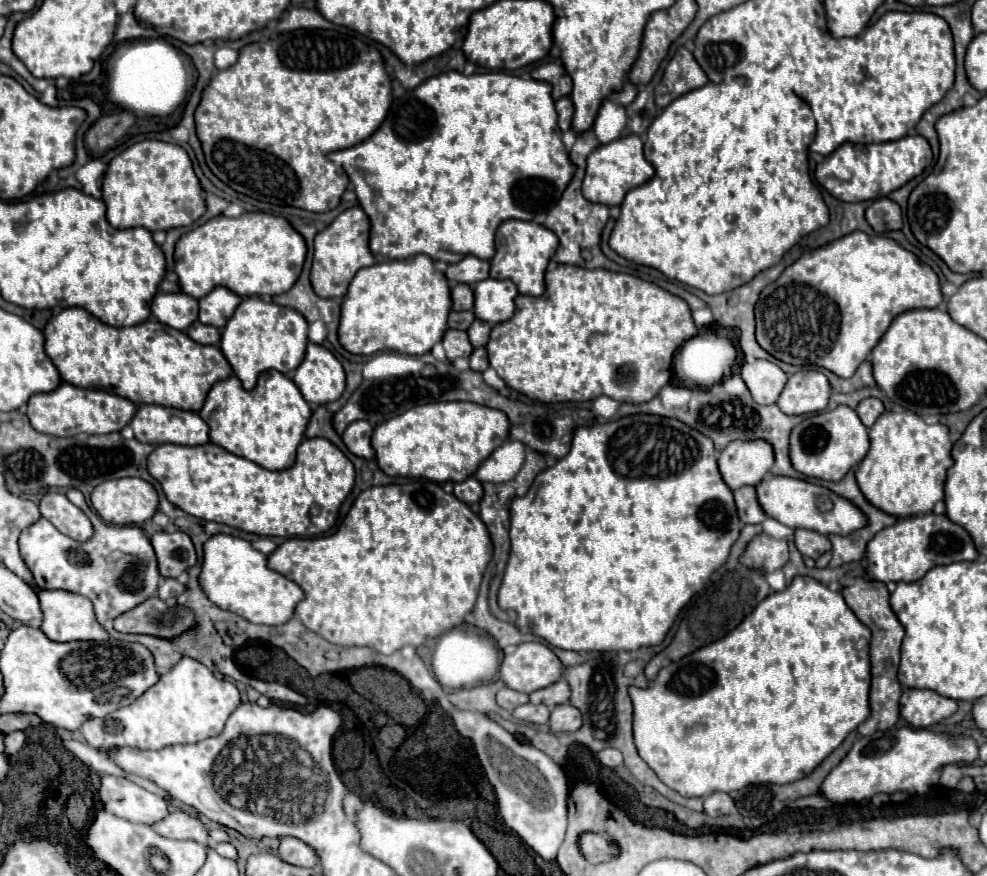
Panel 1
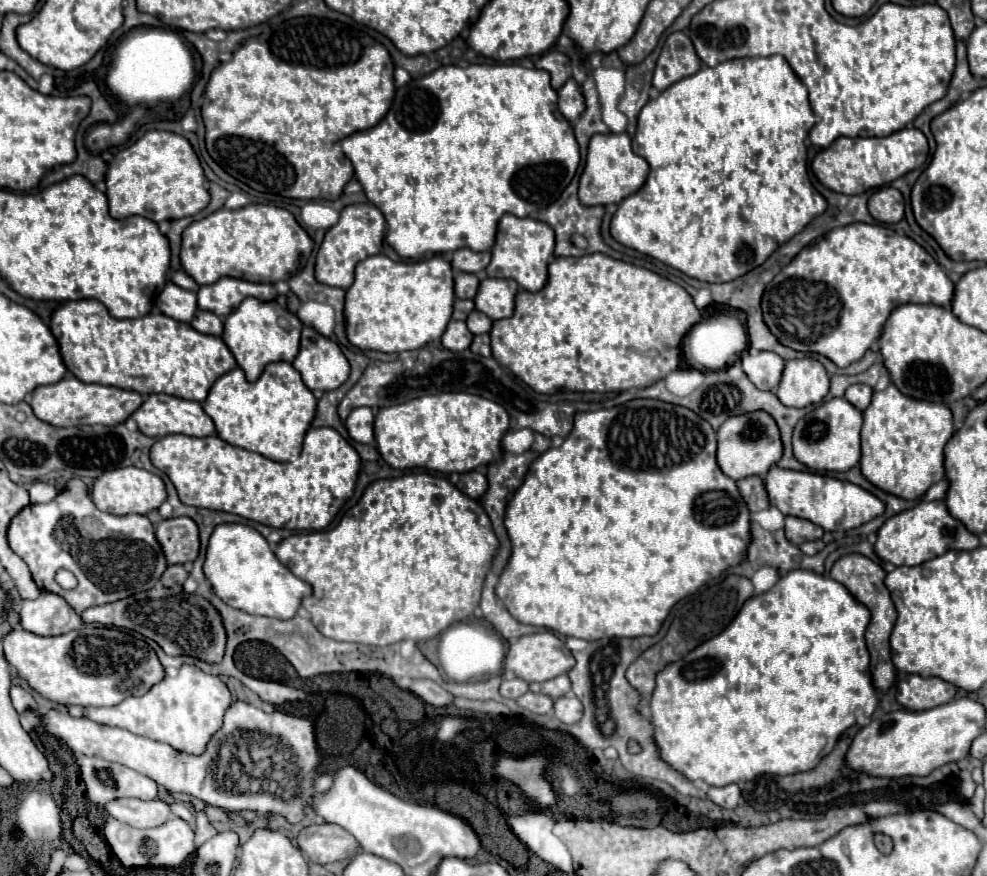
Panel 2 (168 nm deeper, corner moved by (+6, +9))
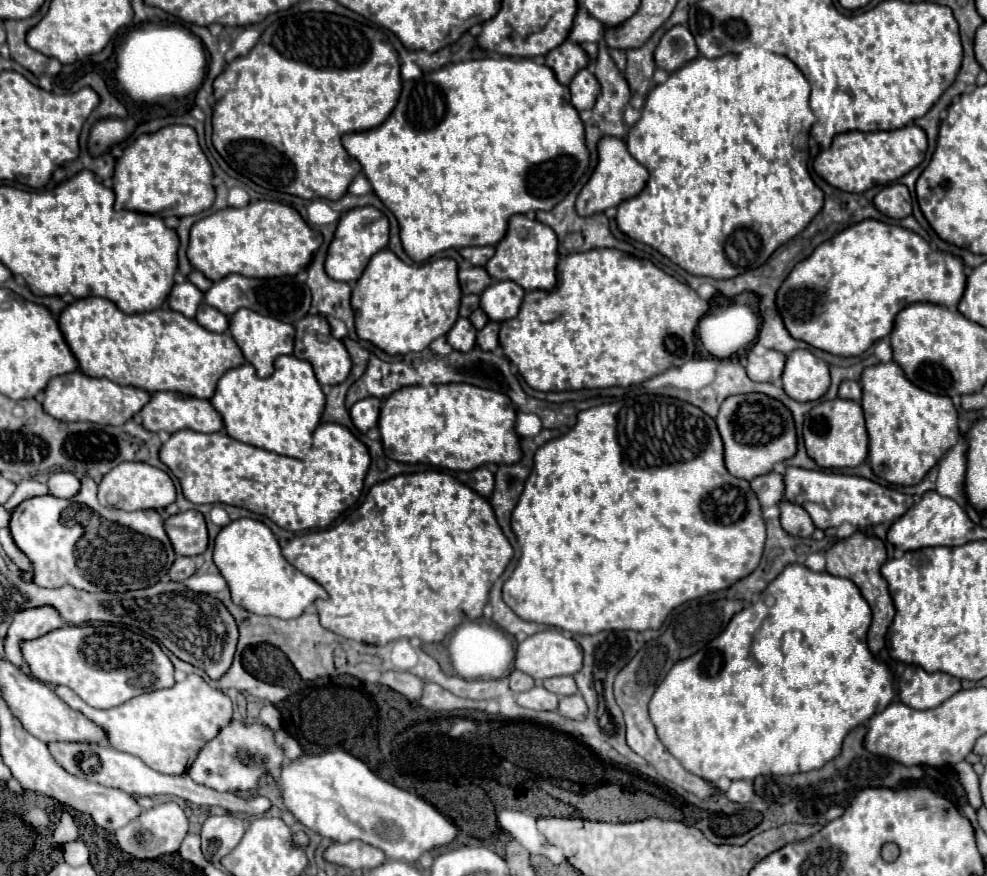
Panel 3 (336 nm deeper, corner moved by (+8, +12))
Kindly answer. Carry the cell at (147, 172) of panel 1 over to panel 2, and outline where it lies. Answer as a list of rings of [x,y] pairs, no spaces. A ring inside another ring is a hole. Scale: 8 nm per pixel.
[[[164,130],[146,132],[136,144],[114,156],[106,172],[106,196],[110,216],[128,218],[138,214],[154,222],[194,216],[210,202],[206,176],[190,142],[180,134]]]

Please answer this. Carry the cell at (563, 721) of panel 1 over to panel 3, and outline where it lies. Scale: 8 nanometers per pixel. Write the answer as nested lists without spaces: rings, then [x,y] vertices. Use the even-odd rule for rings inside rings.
[[[576,693],[576,695],[568,695],[568,697],[562,697],[560,699],[560,705],[558,705],[558,713],[568,717],[568,719],[574,719],[574,721],[582,721],[588,713],[588,707],[584,703],[584,699]]]

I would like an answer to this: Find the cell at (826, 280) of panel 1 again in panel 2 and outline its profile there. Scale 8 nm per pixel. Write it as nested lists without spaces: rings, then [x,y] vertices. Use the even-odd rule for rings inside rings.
[[[854,222],[830,230],[828,236],[806,246],[786,268],[780,270],[762,296],[762,314],[770,332],[788,348],[822,354],[836,366],[846,368],[858,362],[872,342],[882,336],[882,328],[896,306],[916,302],[948,308],[952,298],[954,282],[920,244],[908,236],[898,236],[888,226]]]

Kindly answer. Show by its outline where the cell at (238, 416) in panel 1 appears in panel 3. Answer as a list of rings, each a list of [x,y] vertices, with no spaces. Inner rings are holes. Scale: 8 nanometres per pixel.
[[[282,355],[274,361],[274,373],[264,379],[256,377],[250,363],[230,369],[220,377],[210,403],[222,415],[224,429],[232,439],[278,455],[304,459],[312,447],[312,431],[324,411],[324,393],[308,361]]]

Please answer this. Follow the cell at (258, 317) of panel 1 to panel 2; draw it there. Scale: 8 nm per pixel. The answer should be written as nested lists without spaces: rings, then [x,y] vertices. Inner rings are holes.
[[[246,298],[226,320],[224,320],[224,340],[234,352],[238,366],[246,372],[246,380],[256,382],[262,370],[272,362],[292,362],[300,348],[302,322],[292,316],[278,302],[262,302],[256,298]]]

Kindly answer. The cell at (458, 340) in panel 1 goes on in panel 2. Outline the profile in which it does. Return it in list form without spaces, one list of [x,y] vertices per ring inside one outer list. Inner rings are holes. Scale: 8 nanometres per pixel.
[[[450,320],[448,328],[446,328],[444,336],[442,336],[442,346],[446,350],[452,350],[452,352],[462,352],[462,350],[470,348],[472,338],[474,338],[474,334],[468,330],[466,322]]]

